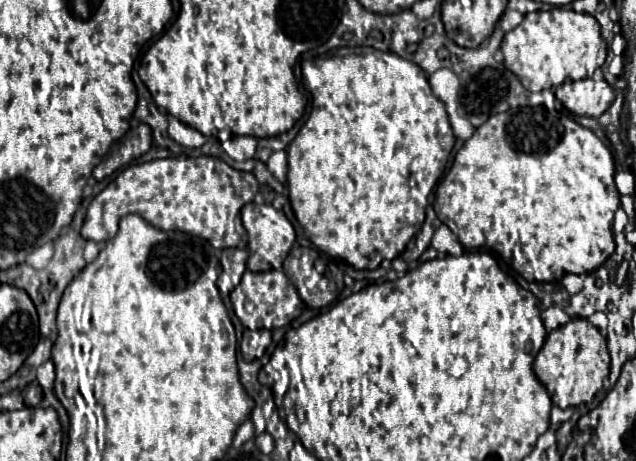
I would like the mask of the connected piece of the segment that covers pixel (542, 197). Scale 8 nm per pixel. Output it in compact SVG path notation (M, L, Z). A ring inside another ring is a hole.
M538 105L538 107L520 107L520 109L510 109L506 113L498 113L490 117L484 125L480 125L474 135L464 143L464 147L456 153L454 163L450 171L444 175L444 179L435 189L435 200L433 208L441 222L447 225L450 230L460 239L460 243L466 249L486 249L498 257L502 257L516 273L520 273L526 281L538 281L538 283L556 283L568 273L576 275L588 275L590 271L596 271L612 253L614 253L614 233L612 233L612 223L614 223L614 213L620 207L620 193L614 185L614 159L610 149L586 127L578 125L572 121L568 115L560 113L554 105Z

